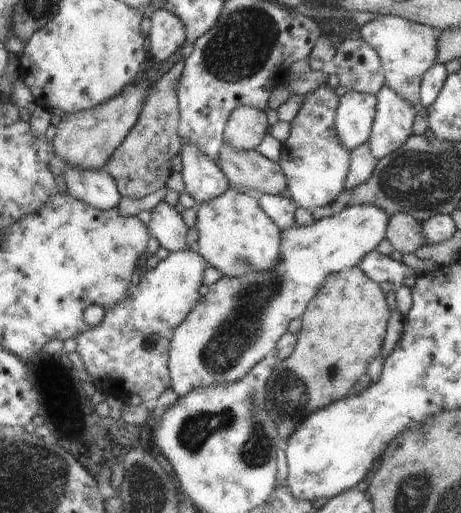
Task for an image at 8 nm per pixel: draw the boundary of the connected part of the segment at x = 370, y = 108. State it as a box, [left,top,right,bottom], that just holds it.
[334,89,377,150]

